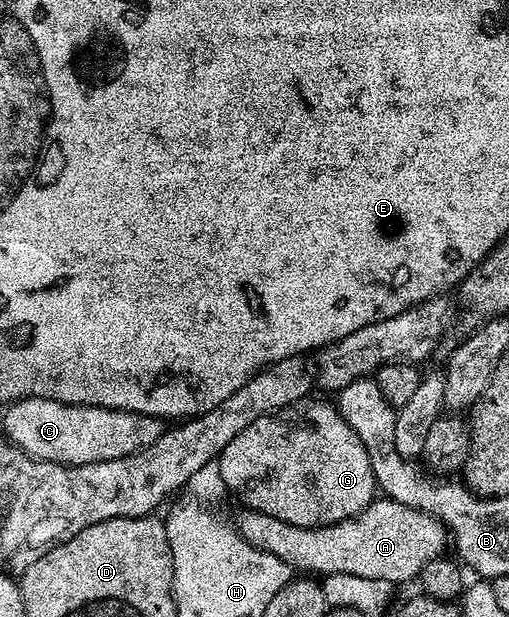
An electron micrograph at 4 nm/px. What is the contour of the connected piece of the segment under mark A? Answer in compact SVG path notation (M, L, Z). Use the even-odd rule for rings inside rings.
M377 498L374 499L372 504L368 504L362 512L355 514L351 518L347 518L343 522L338 524L328 524L327 526L319 526L317 528L304 528L303 526L291 526L291 522L286 520L280 520L275 518L271 514L263 514L262 512L255 512L252 510L241 510L238 514L237 520L235 519L235 527L237 533L242 536L247 542L251 542L253 546L258 548L260 552L266 552L267 554L275 554L275 558L279 558L283 562L287 562L290 569L297 570L299 568L300 573L303 574L317 574L313 572L321 572L322 577L327 577L333 574L353 574L358 575L362 578L377 578L386 579L387 582L393 584L394 586L400 586L404 580L416 581L421 575L423 566L427 566L427 562L431 562L435 558L439 558L446 551L445 544L447 548L447 529L440 520L436 520L433 516L428 516L425 512L420 512L418 508L412 508L411 506L403 506L399 502L388 498Z

